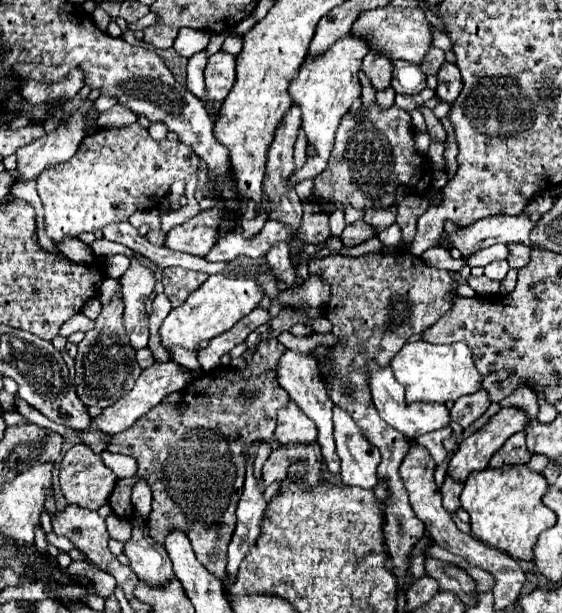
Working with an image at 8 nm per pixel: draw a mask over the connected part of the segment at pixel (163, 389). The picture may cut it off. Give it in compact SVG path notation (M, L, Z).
M154 362L150 368L142 370L142 374L136 380L136 386L124 394L116 404L104 408L100 412L100 416L92 418L92 428L100 430L100 432L108 432L110 436L122 432L124 428L130 428L142 414L146 414L150 408L154 408L156 404L160 404L164 400L164 396L172 394L172 392L180 392L186 388L186 382L192 382L194 376L188 368L176 364L176 362Z

